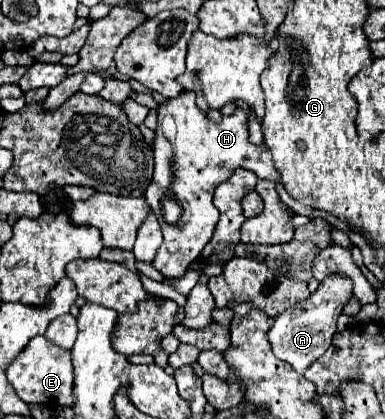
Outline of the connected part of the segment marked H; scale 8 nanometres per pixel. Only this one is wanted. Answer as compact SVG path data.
M182 92L178 98L168 100L166 104L160 104L158 108L158 130L156 130L156 138L154 138L154 178L146 190L146 200L150 204L150 208L154 210L160 226L162 226L162 234L164 234L164 242L158 248L158 254L152 262L152 266L162 272L162 276L166 280L178 280L186 274L188 266L200 258L204 246L208 244L208 240L212 238L214 226L218 222L218 210L212 204L212 196L218 184L226 182L232 172L236 168L246 168L252 170L258 178L266 178L272 182L280 182L280 174L274 170L272 166L272 158L270 152L264 144L252 144L248 140L248 126L246 126L246 112L244 110L236 110L230 116L222 116L218 110L208 110L202 112L196 106L196 94L194 92Z

